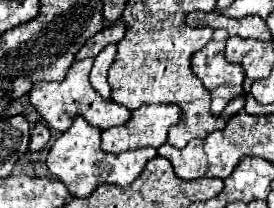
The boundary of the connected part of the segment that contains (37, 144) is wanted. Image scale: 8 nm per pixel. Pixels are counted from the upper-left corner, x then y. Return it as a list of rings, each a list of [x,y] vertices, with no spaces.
[[[36,124],[32,128],[32,138],[30,138],[30,150],[32,152],[38,152],[42,150],[50,140],[50,130],[44,126],[44,124]]]

